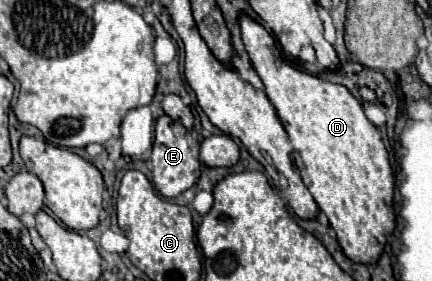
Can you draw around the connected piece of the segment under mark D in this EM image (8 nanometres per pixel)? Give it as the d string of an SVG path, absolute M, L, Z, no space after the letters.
M241 16L241 36L245 50L253 62L253 68L265 84L265 94L275 106L277 116L285 132L289 134L289 140L293 144L293 158L301 172L303 184L319 204L321 212L329 218L331 228L337 232L339 246L343 248L349 260L357 264L375 264L383 254L387 236L395 230L395 210L393 210L395 178L379 130L367 120L361 102L353 98L345 86L331 84L321 80L319 76L291 68L281 58L273 36L263 26L253 22L249 16Z

